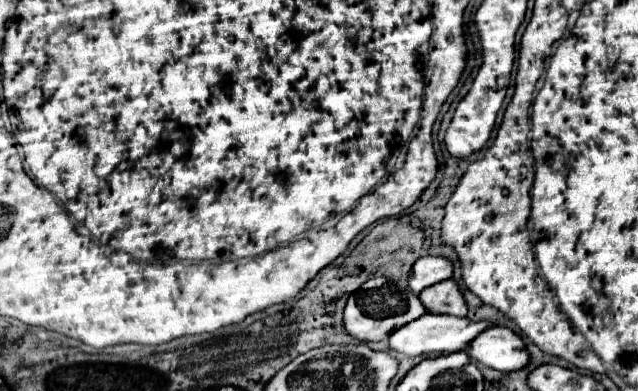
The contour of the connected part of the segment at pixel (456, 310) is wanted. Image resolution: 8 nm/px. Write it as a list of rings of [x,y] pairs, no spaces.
[[[442,280],[440,284],[434,284],[418,294],[422,300],[422,306],[430,314],[450,314],[450,316],[466,316],[468,308],[466,302],[462,302],[462,294],[454,280]]]

